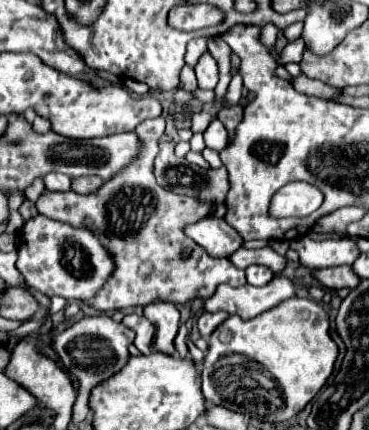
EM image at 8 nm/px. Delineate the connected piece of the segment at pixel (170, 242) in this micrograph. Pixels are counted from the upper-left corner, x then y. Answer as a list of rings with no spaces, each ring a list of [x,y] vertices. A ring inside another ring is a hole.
[[[162,116],[141,122],[135,128],[135,134],[141,139],[140,152],[131,162],[131,166],[127,166],[127,170],[123,170],[123,174],[115,174],[115,178],[105,180],[99,190],[85,194],[85,196],[81,196],[77,192],[45,190],[35,204],[37,210],[47,218],[57,218],[59,222],[71,222],[71,226],[91,228],[91,232],[105,236],[103,246],[107,246],[107,250],[111,250],[111,256],[115,258],[115,270],[113,270],[111,278],[103,284],[99,294],[95,294],[95,298],[91,298],[91,302],[85,302],[87,306],[91,306],[99,312],[113,312],[113,310],[121,310],[121,308],[129,308],[129,306],[147,306],[147,302],[157,302],[157,300],[165,300],[171,304],[191,304],[195,298],[207,300],[215,292],[217,284],[223,284],[223,282],[227,282],[231,286],[245,284],[243,270],[235,268],[231,264],[231,260],[227,260],[227,258],[211,258],[199,244],[195,244],[185,234],[185,226],[189,226],[191,222],[199,222],[199,218],[211,214],[213,202],[203,202],[199,198],[165,192],[155,182],[154,159],[159,152],[158,142],[165,128],[166,121]],[[185,246],[191,246],[191,250],[193,250],[191,258],[187,258],[187,260],[179,258],[179,252]]]

